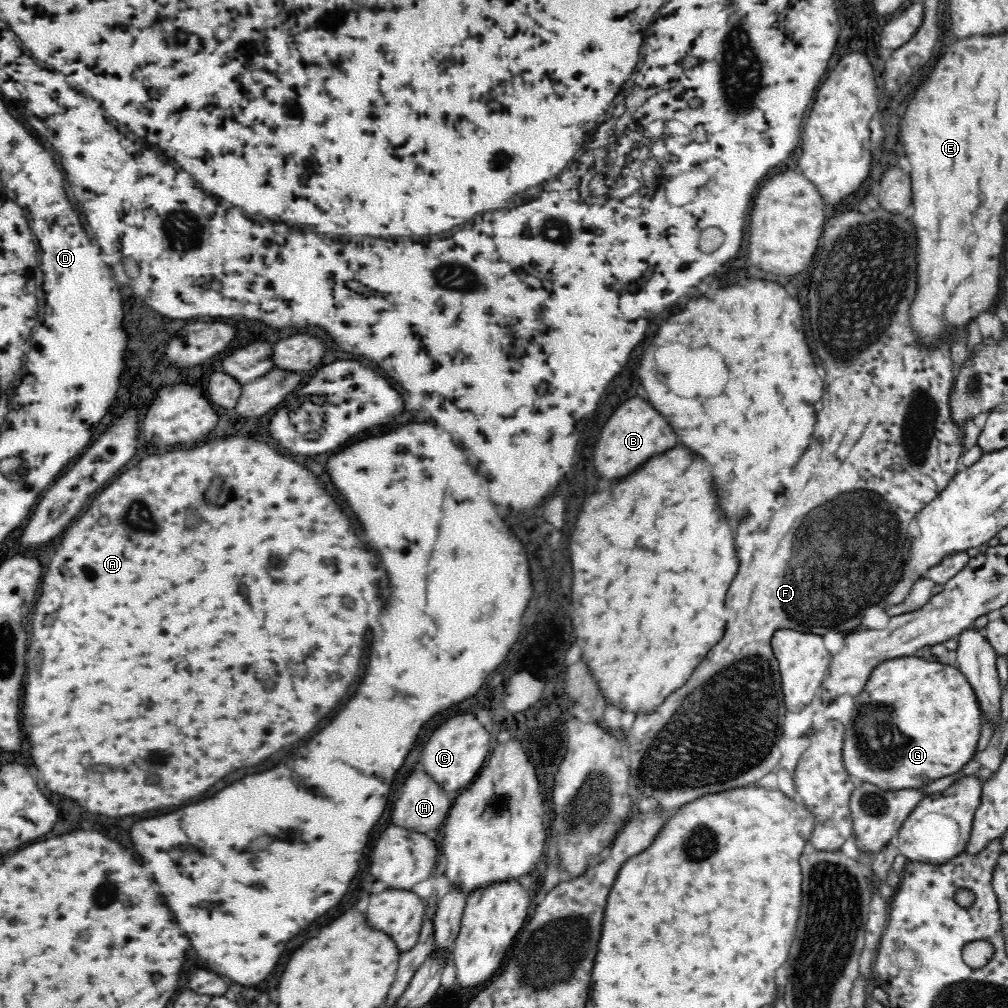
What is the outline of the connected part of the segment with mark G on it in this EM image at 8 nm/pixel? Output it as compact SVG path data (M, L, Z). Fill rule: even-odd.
M911 655L882 662L872 670L867 682L864 691L856 697L854 720L851 717L854 698L845 695L836 702L823 703L816 710L815 726L809 731L812 736L822 730L832 718L848 727L843 742L843 761L850 776L857 776L863 783L869 782L883 790L914 789L926 787L938 778L950 776L962 770L962 766L972 760L980 736L980 726L984 721L972 686L957 667L952 668L937 661L927 662ZM882 732L888 734L888 740L876 740Z

